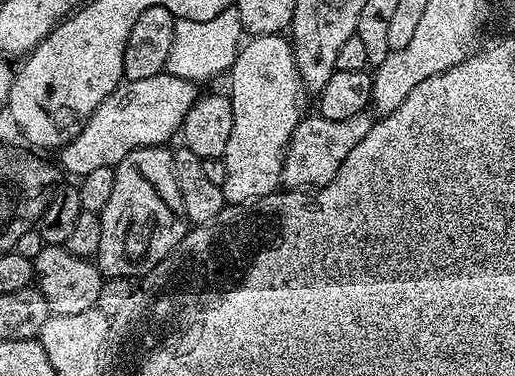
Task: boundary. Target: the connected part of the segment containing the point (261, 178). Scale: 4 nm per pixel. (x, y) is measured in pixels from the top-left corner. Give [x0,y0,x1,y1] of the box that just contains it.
[222,34,308,204]

